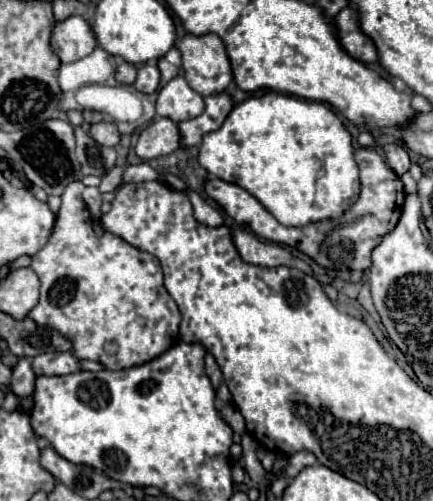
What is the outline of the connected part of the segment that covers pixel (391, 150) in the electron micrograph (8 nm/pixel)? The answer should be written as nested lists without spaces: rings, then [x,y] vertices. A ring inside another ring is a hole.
[[[387,144],[385,147],[385,159],[387,159],[387,165],[397,173],[397,175],[403,175],[409,171],[409,155],[403,147],[399,147],[397,144]]]

